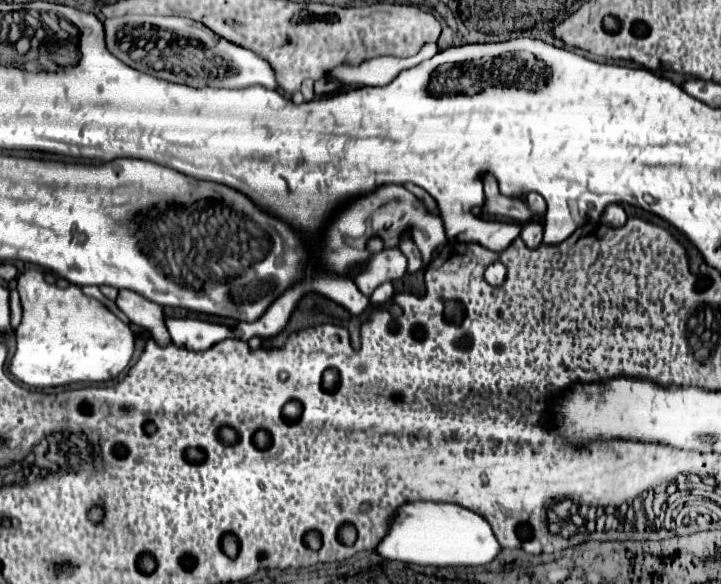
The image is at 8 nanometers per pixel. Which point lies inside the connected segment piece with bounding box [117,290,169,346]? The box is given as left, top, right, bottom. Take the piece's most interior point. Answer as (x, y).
(143, 312)

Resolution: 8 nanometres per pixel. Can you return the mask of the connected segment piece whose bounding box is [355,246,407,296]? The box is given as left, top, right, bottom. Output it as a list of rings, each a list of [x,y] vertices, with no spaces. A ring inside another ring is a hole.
[[[397,246],[383,248],[381,252],[369,256],[363,270],[355,276],[355,284],[365,296],[371,296],[379,284],[401,278],[405,274],[405,268],[407,268],[407,258]]]

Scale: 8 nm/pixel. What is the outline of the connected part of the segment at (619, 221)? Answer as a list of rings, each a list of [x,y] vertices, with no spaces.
[[[611,204],[603,212],[601,220],[603,220],[603,224],[609,224],[609,226],[623,226],[627,222],[627,214],[619,204]]]

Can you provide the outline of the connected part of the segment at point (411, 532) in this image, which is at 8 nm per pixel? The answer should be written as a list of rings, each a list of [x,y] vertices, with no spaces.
[[[409,502],[393,516],[393,524],[377,552],[387,560],[421,566],[483,566],[499,554],[501,546],[489,522],[457,504]]]

